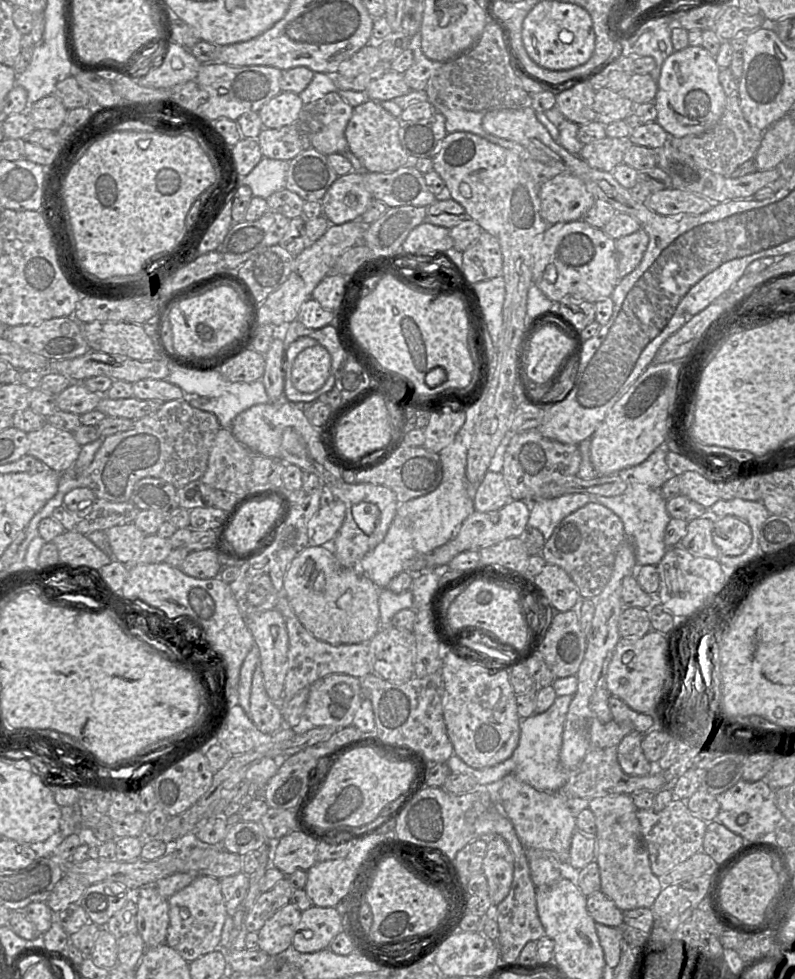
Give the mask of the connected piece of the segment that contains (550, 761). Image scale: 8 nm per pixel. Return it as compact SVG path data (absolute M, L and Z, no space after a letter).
M572 695L557 696L554 703L545 712L534 713L532 716L522 719L519 743L513 754L505 761L491 767L475 769L453 754L446 762L451 773L473 776L481 788L490 788L493 783L507 774L515 774L521 781L536 790L558 791L570 778L577 774L577 769L566 769L560 762L564 723L572 697Z

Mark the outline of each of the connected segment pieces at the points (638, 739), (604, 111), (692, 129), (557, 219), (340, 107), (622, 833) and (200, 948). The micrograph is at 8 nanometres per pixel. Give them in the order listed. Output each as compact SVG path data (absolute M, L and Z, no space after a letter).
M631 731L617 746L618 763L629 775L644 776L654 772L654 764L647 760L641 747L643 734Z
M607 87L596 91L593 103L593 110L596 113L596 121L607 126L610 123L625 120L634 113L636 104L614 92Z
M687 46L674 51L662 64L654 99L656 122L670 138L700 135L710 130L720 120L725 110L727 96L719 82L720 67L702 46Z
M558 174L539 188L540 214L549 224L581 220L595 197L579 178Z
M336 92L305 104L298 124L310 140L311 147L324 155L345 153L348 143L346 126L352 116L353 107Z
M609 794L589 799L596 820L596 859L600 872L600 891L621 910L651 908L662 887L652 872L646 842L636 816L638 808L630 794Z
M197 875L188 886L168 898L168 906L169 924L165 943L188 963L219 948L227 913L218 879Z

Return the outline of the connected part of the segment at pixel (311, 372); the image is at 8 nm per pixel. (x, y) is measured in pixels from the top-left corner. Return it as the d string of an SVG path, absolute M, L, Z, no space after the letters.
M307 347L294 360L292 384L301 393L316 392L326 383L331 367L331 355L325 347Z

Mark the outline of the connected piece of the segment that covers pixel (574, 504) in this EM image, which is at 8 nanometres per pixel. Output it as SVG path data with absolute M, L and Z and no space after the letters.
M573 493L552 499L534 499L530 502L527 526L538 529L547 541L565 517L589 503L596 503L595 496L600 495Z

